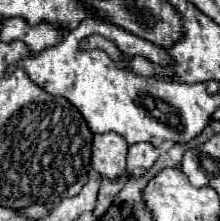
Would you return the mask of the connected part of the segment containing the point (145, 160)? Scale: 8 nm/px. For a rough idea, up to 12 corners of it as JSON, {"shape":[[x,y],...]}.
{"shape":[[142,142],[130,146],[130,178],[144,176],[154,166],[158,150]]}

